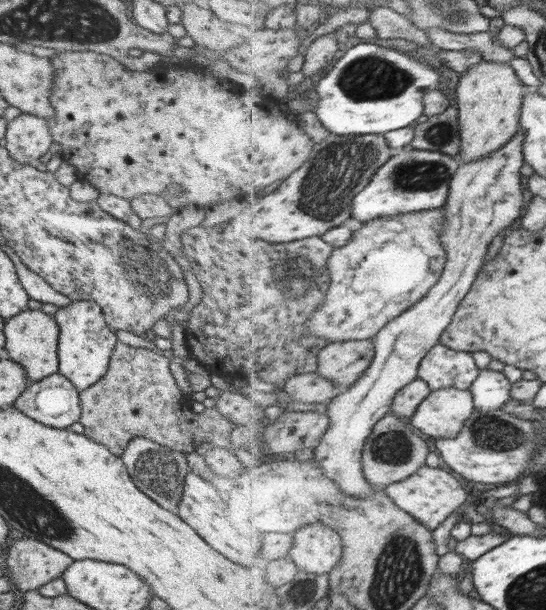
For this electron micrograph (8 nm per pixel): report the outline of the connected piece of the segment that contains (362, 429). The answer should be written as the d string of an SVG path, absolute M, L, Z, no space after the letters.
M521 129L503 149L495 151L487 159L463 163L451 180L449 198L444 205L445 224L440 232L443 247L447 249L447 264L439 283L431 288L425 298L406 313L391 320L373 338L376 354L371 367L355 384L340 393L327 405L330 427L321 444L315 449L315 461L330 479L351 498L371 498L376 495L375 486L365 477L363 451L379 421L392 413L395 395L406 385L418 379L423 359L440 343L447 327L470 292L482 271L485 257L493 239L521 215L523 189L521 167L526 163L524 153L526 132Z

